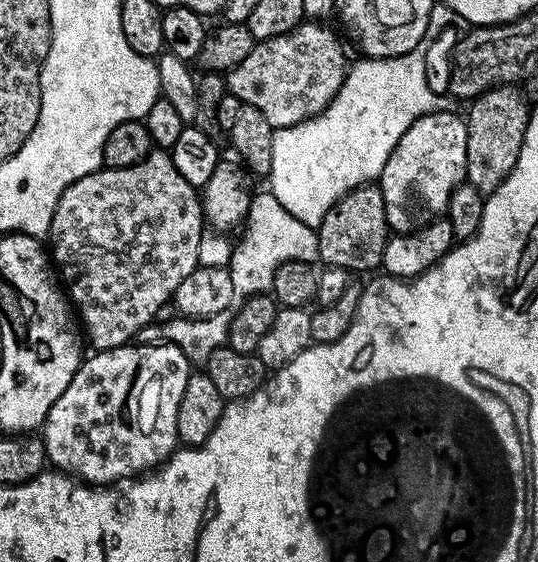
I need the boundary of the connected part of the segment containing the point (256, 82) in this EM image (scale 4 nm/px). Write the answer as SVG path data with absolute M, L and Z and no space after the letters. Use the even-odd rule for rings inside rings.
M306 20L284 36L255 41L252 52L248 52L248 56L244 56L244 60L240 60L240 64L236 64L236 68L232 68L225 75L229 94L239 98L243 106L257 108L267 118L268 124L275 128L294 126L306 118L315 118L334 99L336 92L340 92L340 84L346 78L348 69L341 40L328 27L322 25L326 24L318 20Z

